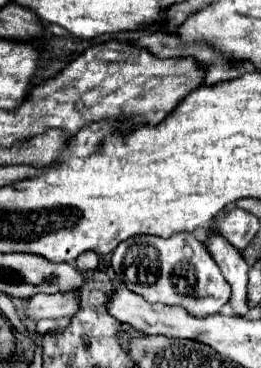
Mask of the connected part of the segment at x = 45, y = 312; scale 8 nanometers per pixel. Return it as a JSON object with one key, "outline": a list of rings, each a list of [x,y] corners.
{"outline":[[[36,293],[30,299],[26,299],[26,315],[32,321],[40,319],[62,319],[76,313],[76,295],[44,295]]]}

